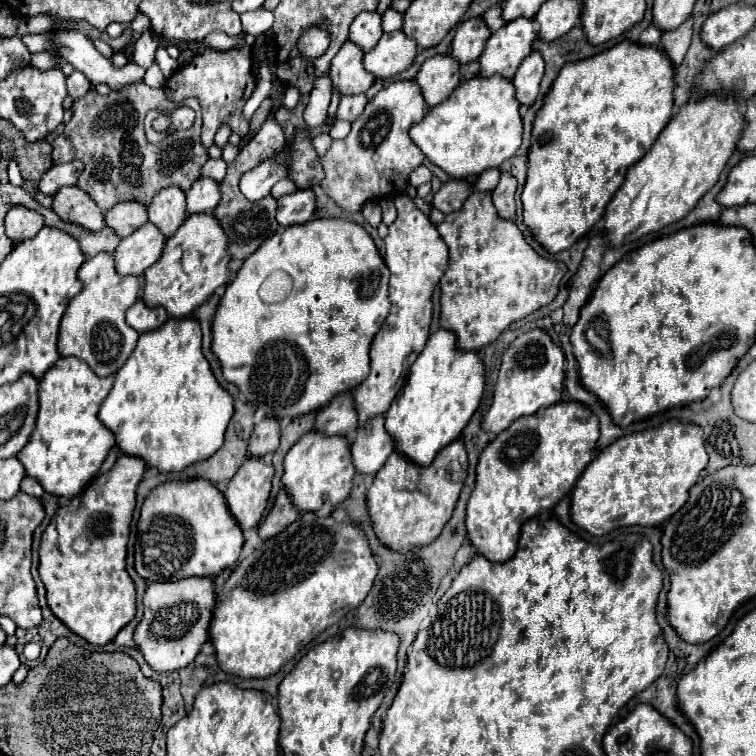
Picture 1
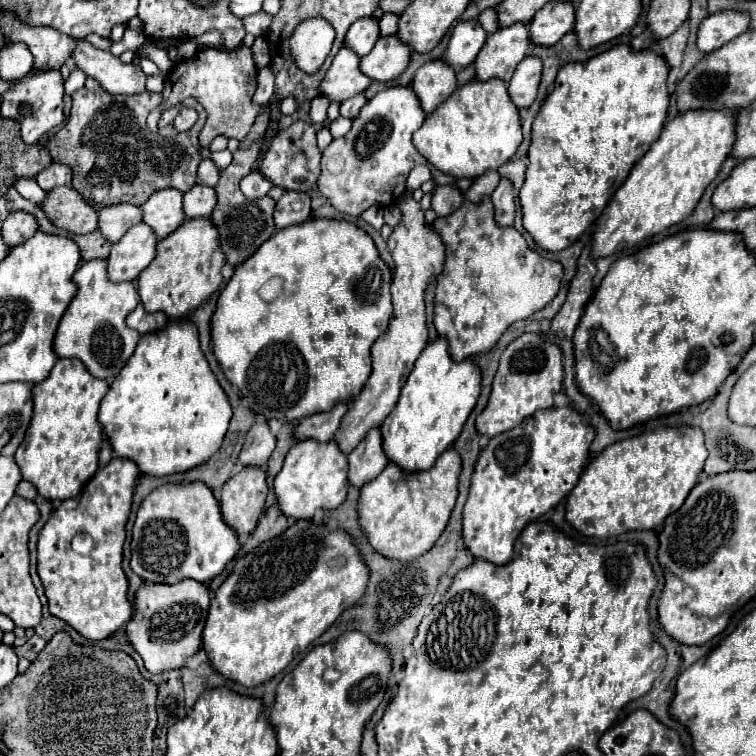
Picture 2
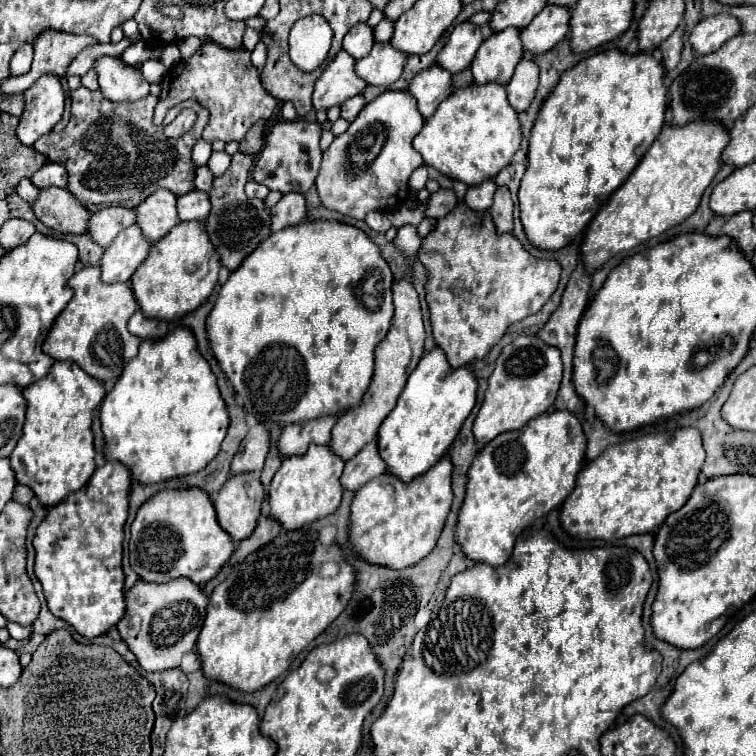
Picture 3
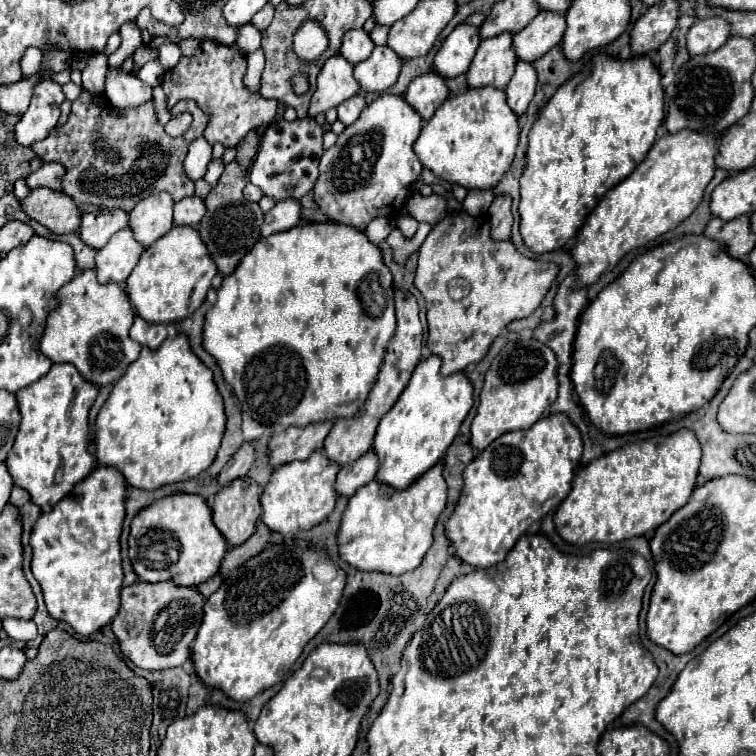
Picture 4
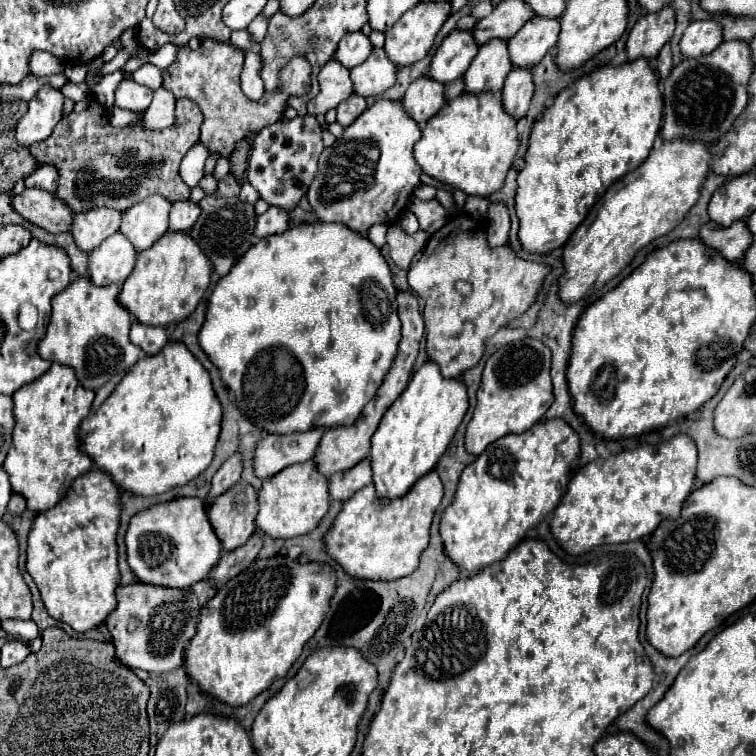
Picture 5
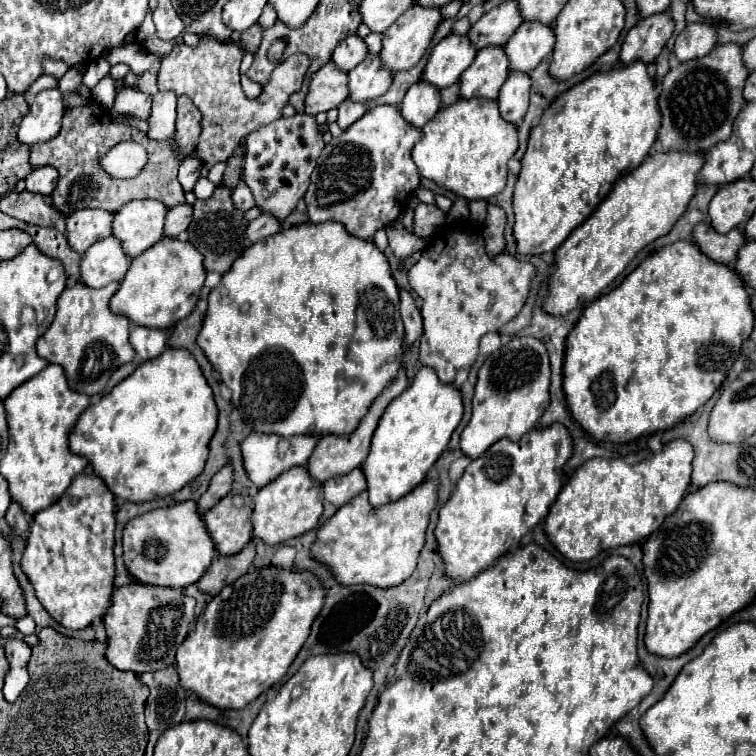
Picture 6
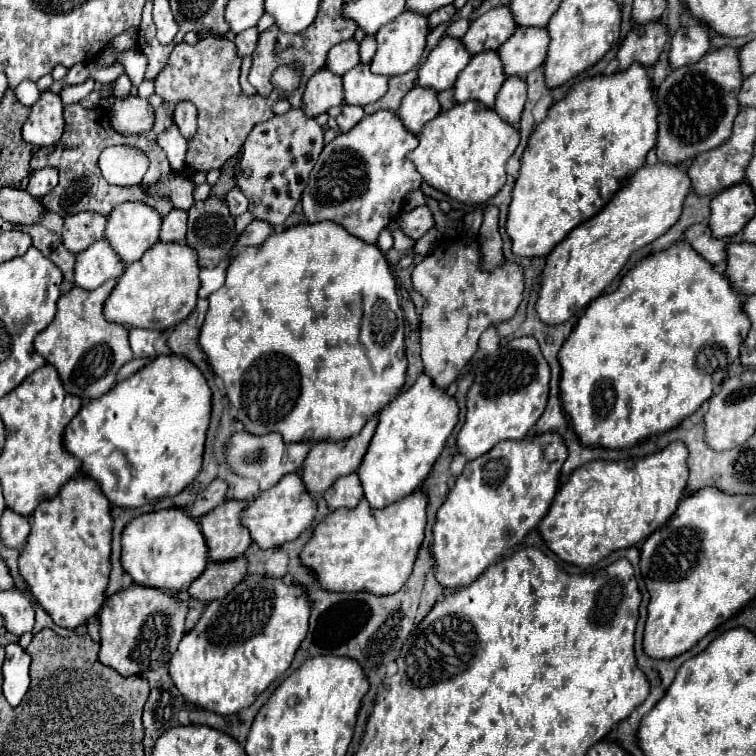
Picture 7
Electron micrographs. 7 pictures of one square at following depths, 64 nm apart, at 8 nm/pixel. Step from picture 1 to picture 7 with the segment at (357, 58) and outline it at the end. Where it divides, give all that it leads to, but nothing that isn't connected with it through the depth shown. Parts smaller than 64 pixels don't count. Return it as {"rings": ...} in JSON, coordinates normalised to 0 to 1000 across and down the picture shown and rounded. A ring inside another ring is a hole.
{"rings":[[[426,90],[421,93],[405,111],[399,127],[399,146],[402,151],[418,156],[426,148],[434,148],[439,140],[455,138],[455,114],[452,101],[439,98],[439,93]]]}

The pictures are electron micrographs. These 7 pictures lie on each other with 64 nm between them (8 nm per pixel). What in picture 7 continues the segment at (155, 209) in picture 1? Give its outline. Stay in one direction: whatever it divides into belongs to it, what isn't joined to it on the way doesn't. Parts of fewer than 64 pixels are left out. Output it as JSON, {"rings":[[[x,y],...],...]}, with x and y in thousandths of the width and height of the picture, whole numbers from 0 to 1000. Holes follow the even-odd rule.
{"rings":[[[164,267],[143,283],[140,317],[156,333],[161,347],[172,349],[204,325],[212,315],[214,286],[190,267]]]}

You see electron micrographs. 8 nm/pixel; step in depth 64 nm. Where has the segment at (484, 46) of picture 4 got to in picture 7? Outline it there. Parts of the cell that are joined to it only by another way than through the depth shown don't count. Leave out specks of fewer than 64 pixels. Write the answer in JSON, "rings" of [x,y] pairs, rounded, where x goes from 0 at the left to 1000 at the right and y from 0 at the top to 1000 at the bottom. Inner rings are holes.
{"rings":[[[648,66],[635,69],[624,74],[622,85],[606,101],[601,111],[601,119],[603,119],[601,132],[603,135],[632,132],[651,143],[667,106],[669,106],[669,98],[659,69],[648,69]]]}

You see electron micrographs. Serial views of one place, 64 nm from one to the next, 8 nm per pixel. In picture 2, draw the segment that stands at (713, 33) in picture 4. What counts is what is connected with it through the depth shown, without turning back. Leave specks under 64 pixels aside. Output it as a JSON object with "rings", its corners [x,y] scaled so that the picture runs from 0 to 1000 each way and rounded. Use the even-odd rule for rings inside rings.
{"rings":[[[958,13],[950,19],[937,21],[926,37],[921,58],[923,63],[937,71],[958,61],[960,56],[971,53],[974,48],[984,45],[992,37],[992,19],[984,13]]]}

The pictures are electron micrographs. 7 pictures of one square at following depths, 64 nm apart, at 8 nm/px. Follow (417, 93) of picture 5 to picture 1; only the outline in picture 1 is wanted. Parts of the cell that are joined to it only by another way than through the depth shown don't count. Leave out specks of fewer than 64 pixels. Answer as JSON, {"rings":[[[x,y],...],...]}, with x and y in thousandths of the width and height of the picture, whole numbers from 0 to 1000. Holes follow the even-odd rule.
{"rings":[[[595,71],[571,74],[558,85],[550,108],[563,130],[563,138],[577,140],[608,111],[608,82]]]}

